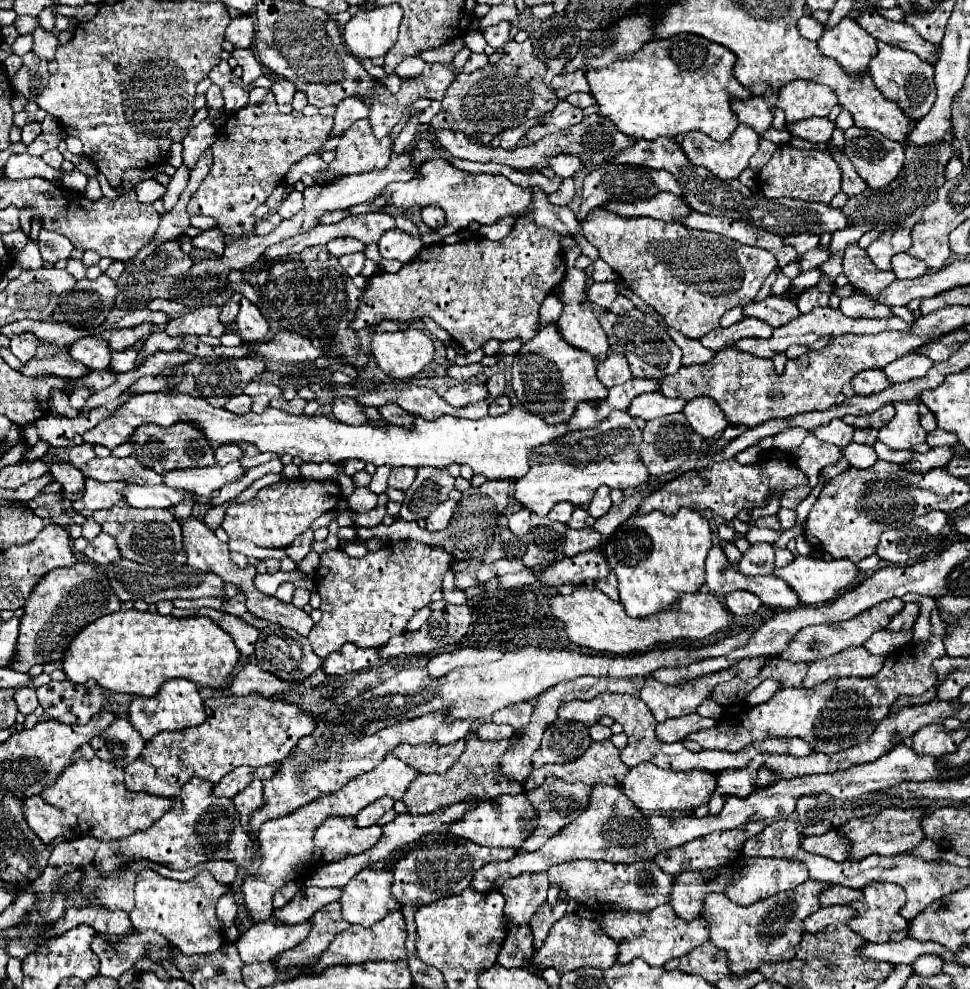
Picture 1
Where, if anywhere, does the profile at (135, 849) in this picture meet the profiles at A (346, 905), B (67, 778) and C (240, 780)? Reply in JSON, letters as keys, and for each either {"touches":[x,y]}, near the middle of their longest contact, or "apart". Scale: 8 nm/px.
{"A":"apart","B":{"touches":[140,830]},"C":{"touches":[219,796]}}

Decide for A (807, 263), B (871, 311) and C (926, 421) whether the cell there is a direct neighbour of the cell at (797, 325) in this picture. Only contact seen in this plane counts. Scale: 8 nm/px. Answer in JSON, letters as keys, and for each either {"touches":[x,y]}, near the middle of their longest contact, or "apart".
{"A":"apart","B":{"touches":[864,317]},"C":"apart"}

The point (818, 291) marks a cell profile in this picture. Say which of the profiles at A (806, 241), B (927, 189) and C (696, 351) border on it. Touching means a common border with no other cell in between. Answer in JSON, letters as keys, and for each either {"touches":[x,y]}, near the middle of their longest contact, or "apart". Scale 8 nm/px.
{"A":"apart","B":{"touches":[827,277]},"C":"apart"}

